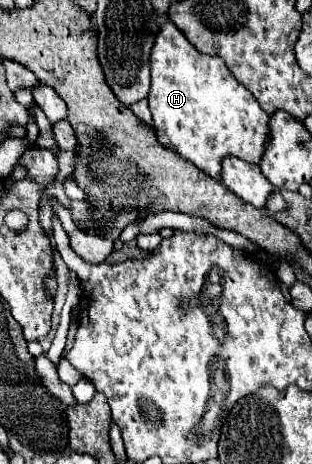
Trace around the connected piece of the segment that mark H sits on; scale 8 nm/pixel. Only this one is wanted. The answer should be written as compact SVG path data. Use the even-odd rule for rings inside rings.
M170 21L162 23L158 29L158 37L154 39L152 55L150 55L150 75L152 89L148 95L150 111L152 111L152 129L158 137L158 143L166 149L178 153L182 159L194 163L200 171L210 175L212 179L222 179L222 161L226 157L238 157L248 163L260 163L266 141L270 139L270 115L262 111L254 95L238 83L238 79L228 71L224 61L216 55L200 53Z

